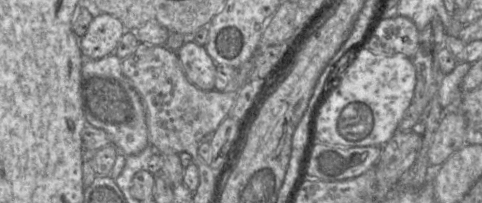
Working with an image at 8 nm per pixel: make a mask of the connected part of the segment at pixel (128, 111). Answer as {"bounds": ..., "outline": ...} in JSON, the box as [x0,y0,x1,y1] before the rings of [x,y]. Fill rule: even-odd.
{"bounds":[81,54,149,155],"outline":[[[116,54],[101,59],[85,59],[82,66],[81,96],[86,124],[103,129],[111,144],[125,155],[134,155],[149,145],[145,109],[132,82],[122,72],[122,60]]]}

